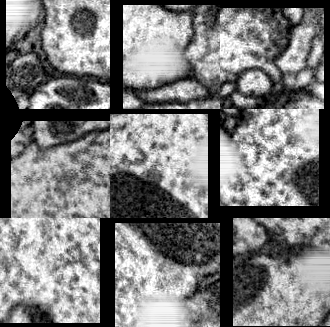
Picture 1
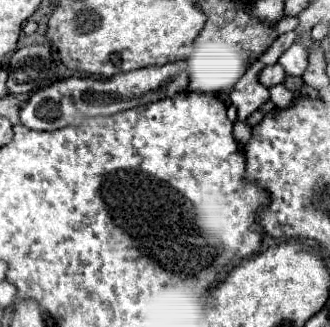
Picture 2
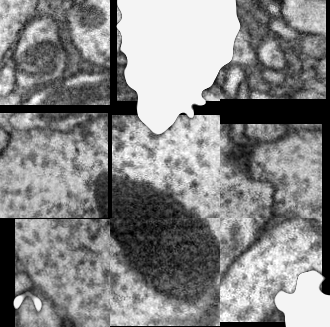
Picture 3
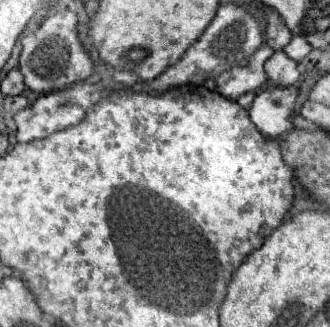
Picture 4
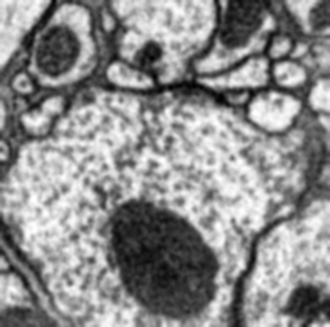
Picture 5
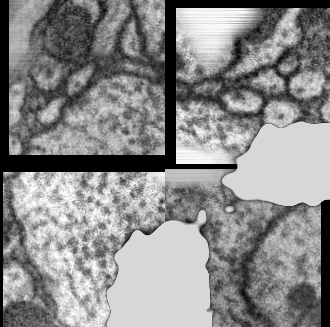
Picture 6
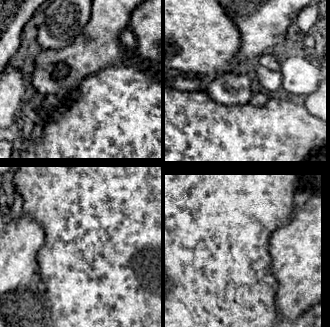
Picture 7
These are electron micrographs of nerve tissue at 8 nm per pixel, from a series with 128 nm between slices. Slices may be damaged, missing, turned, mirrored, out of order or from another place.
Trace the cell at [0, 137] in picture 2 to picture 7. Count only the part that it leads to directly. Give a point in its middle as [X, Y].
[2, 150]

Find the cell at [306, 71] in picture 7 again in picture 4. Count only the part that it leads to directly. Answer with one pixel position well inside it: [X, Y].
[282, 70]

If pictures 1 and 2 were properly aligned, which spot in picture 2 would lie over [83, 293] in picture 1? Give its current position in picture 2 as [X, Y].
[94, 297]

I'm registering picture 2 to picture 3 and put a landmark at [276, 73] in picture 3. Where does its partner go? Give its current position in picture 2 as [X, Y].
[280, 84]

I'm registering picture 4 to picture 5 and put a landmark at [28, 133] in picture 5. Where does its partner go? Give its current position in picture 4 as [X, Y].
[28, 133]

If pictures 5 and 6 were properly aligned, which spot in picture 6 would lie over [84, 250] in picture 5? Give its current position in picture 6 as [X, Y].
[86, 258]

